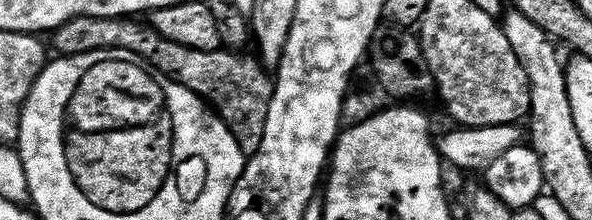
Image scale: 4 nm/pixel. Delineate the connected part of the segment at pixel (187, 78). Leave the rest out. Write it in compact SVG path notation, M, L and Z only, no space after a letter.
M132 18L124 19L72 19L52 32L53 47L61 57L86 55L92 51L122 51L148 65L156 74L166 75L171 81L183 85L195 93L229 126L239 141L239 149L247 157L261 150L263 133L267 125L267 113L273 100L273 84L270 72L260 58L249 53L227 50L196 51L173 43L154 31L152 26L141 24Z

